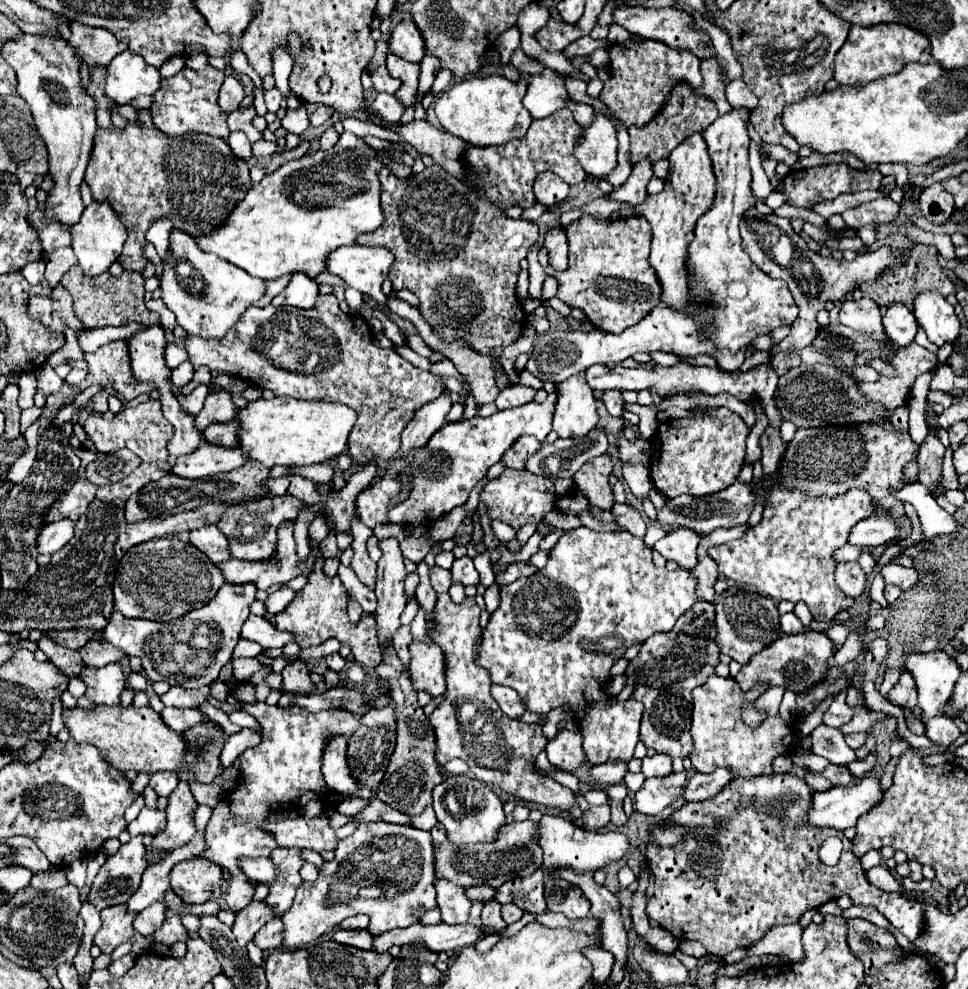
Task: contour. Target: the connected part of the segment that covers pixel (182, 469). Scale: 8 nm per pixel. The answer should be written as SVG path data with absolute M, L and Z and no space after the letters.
M206 442L196 452L180 456L172 472L184 478L206 478L218 472L240 468L242 464L244 464L244 452L240 452L240 446L220 448Z

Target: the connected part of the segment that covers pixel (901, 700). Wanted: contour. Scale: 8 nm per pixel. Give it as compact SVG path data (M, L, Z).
M902 672L898 684L890 690L888 700L896 706L906 706L906 708L914 708L916 706L916 682L912 680L910 672Z

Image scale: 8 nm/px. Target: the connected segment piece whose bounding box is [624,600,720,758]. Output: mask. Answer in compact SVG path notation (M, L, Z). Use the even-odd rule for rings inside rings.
M698 600L678 618L670 632L656 632L656 636L642 642L638 656L628 664L624 672L626 684L634 686L632 698L644 704L640 740L646 748L654 748L656 752L664 752L672 758L686 758L692 752L692 688L704 684L720 662L716 628L712 628L714 618L714 604Z

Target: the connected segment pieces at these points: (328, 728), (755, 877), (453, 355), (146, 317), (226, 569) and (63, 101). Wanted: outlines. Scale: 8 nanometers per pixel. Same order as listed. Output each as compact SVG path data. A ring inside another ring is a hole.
M231 695L226 701L232 705L240 704L258 720L262 728L262 742L244 750L240 756L242 776L238 780L238 788L228 798L218 802L218 806L212 810L210 822L204 828L208 848L202 852L202 856L230 872L224 900L236 914L252 902L256 890L256 884L240 872L238 862L244 856L270 856L272 850L278 848L272 832L262 830L268 814L276 810L290 810L290 806L304 806L308 800L320 800L328 816L336 812L336 802L330 800L332 790L328 784L324 784L320 766L320 756L324 756L324 736L332 736L332 732L344 738L352 736L352 732L360 726L360 716L346 708L328 708L320 712L300 712L298 708L292 708L292 712L284 712L280 706L268 706L266 702L244 704Z
M770 774L770 776L756 776L756 778L736 778L728 782L714 798L706 802L684 804L678 812L686 818L682 820L678 812L670 814L674 822L682 822L686 826L702 826L702 834L694 840L676 846L648 846L646 860L654 874L654 894L646 904L646 914L650 920L656 920L664 930L668 930L678 940L698 940L708 954L724 958L734 948L748 946L752 940L760 940L768 928L776 924L796 924L800 916L810 908L820 908L822 904L836 900L848 894L854 904L870 904L876 906L890 924L902 932L910 942L924 932L924 912L922 904L912 902L896 892L886 894L872 884L868 884L864 868L860 860L852 854L852 842L840 830L820 830L808 828L808 822L796 814L804 812L810 804L812 788L794 774ZM830 836L838 836L844 842L844 850L840 862L836 866L826 866L818 850L822 842Z
M388 296L388 300L386 300L386 306L394 312L394 314L398 314L398 316L402 316L402 318L408 318L408 320L412 320L414 324L416 324L416 328L418 328L418 332L420 332L420 336L424 338L424 342L432 348L432 350L436 350L436 352L442 352L446 358L450 358L452 362L454 362L454 366L466 376L466 382L470 382L470 386L472 386L472 396L476 398L476 404L478 406L482 406L482 404L488 404L488 402L494 402L496 400L496 396L500 394L500 388L498 388L498 382L496 382L496 366L500 364L500 360L498 358L494 358L494 356L484 356L484 354L480 354L480 352L476 352L476 350L472 350L468 344L464 344L464 340L454 340L454 342L444 342L444 340L440 340L440 336L436 336L436 332L432 332L432 328L430 328L430 324L424 320L424 316L420 316L420 312L418 312L418 308L414 308L414 306L410 306L408 302L404 302L404 300L400 300L400 298L396 298L396 296Z
M76 264L72 266L60 282L74 300L74 312L80 318L80 322L86 328L100 328L100 326L122 326L130 320L142 322L146 326L158 324L160 316L156 312L150 312L144 304L144 276L140 272L126 270L120 278L114 278L112 274L100 274L100 276L84 276L82 268Z
M284 520L284 524L280 524L280 532L278 532L278 544L276 544L276 556L272 556L272 560L268 560L268 564L262 562L246 562L246 560L228 560L224 564L220 564L218 568L222 570L226 582L234 582L234 584L244 584L244 582L254 582L260 590L268 590L274 584L286 584L288 580L296 578L296 576L308 576L308 572L312 570L312 560L316 560L316 548L310 548L310 554L306 558L306 562L300 562L296 558L296 540L294 540L294 522L292 520Z
M26 34L18 40L6 42L2 56L16 72L18 94L28 102L36 128L44 136L48 148L54 188L48 192L46 218L56 218L62 224L76 224L84 212L80 184L84 180L96 134L96 98L80 84L78 60L62 38Z

